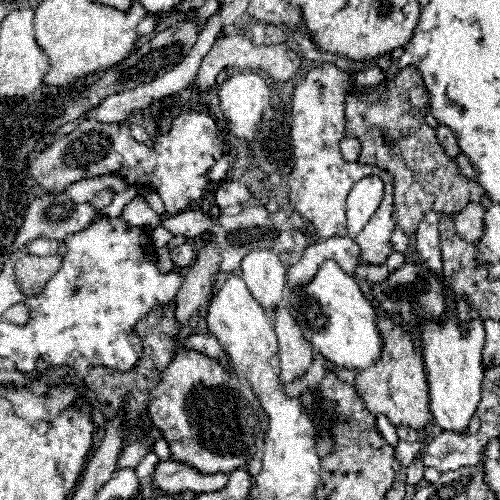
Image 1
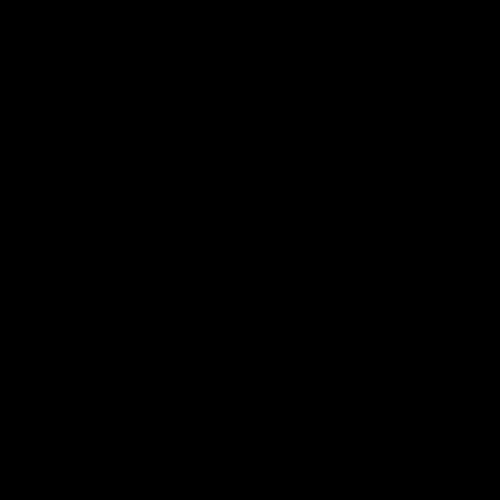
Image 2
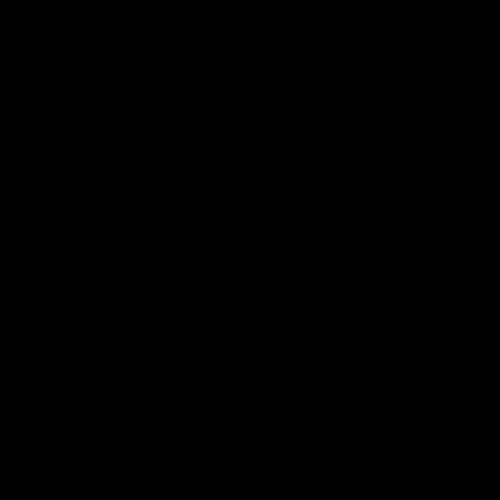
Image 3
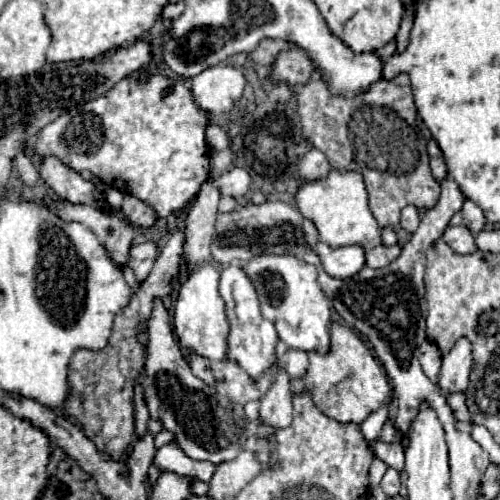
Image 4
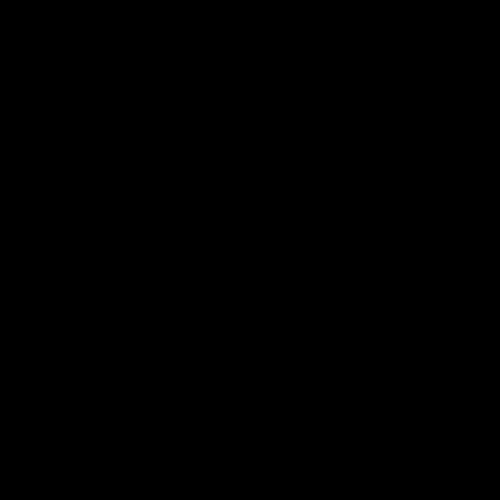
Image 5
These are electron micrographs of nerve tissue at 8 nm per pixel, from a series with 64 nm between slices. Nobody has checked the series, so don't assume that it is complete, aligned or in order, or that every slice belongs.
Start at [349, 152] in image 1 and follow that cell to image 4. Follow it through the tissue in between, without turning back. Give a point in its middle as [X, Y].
[316, 166]

